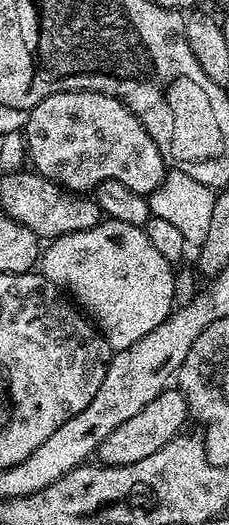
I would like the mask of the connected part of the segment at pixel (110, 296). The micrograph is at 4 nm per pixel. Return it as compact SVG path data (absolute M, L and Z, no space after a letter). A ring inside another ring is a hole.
M104 218L90 230L57 236L49 244L38 261L39 271L87 313L113 352L134 346L173 312L173 261L158 254L143 228Z

